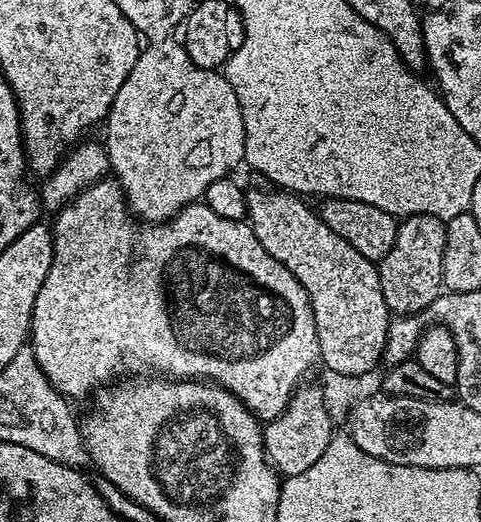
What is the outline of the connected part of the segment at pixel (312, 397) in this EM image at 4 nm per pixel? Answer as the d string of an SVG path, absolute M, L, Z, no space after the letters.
M300 386L292 394L282 413L264 425L263 450L266 452L267 461L278 475L300 475L321 458L334 432L335 426L324 406L321 388Z

